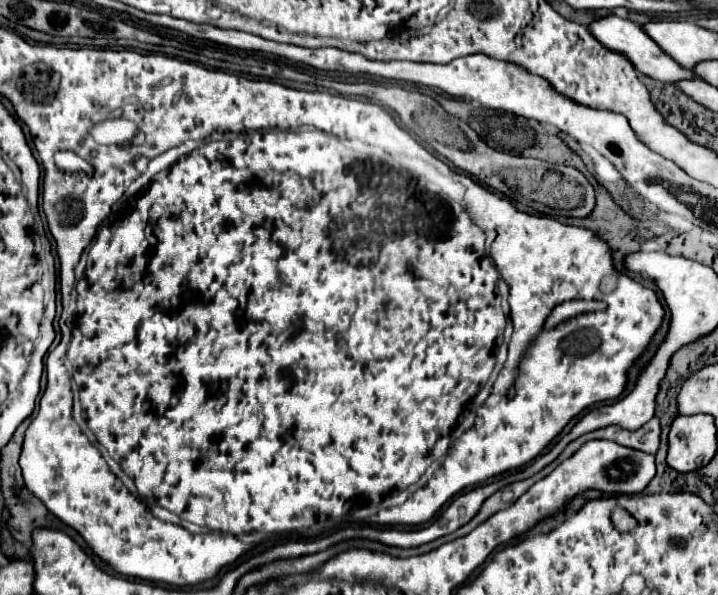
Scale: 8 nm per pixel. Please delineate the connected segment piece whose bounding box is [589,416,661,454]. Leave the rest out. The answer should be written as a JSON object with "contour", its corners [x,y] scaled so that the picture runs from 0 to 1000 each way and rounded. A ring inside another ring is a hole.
{"contour":[[[909,699],[898,716],[893,716],[890,723],[870,723],[865,716],[845,716],[845,719],[834,719],[829,726],[820,729],[820,736],[843,736],[843,739],[854,739],[865,750],[873,753],[887,753],[893,760],[904,760],[912,763],[918,753],[918,733],[921,733],[921,713],[915,706],[915,699]]]}

